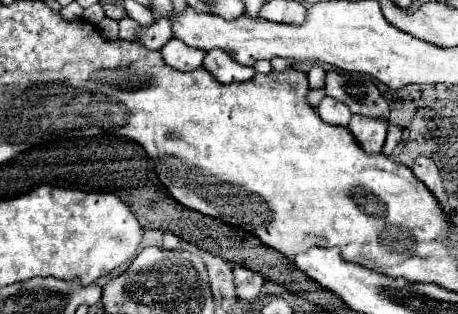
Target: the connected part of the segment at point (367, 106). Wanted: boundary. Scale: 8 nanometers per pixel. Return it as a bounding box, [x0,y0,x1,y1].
[325,72,391,120]

